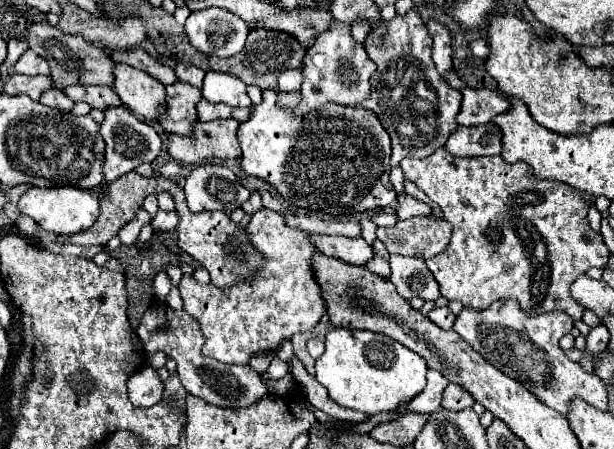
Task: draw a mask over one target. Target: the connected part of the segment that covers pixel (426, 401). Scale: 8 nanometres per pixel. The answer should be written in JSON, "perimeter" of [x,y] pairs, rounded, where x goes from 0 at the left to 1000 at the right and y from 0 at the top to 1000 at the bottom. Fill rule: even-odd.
{"perimeter":[[[710,824],[697,829],[697,855],[694,864],[664,900],[664,918],[707,918],[717,909],[720,873],[733,851]]]}

